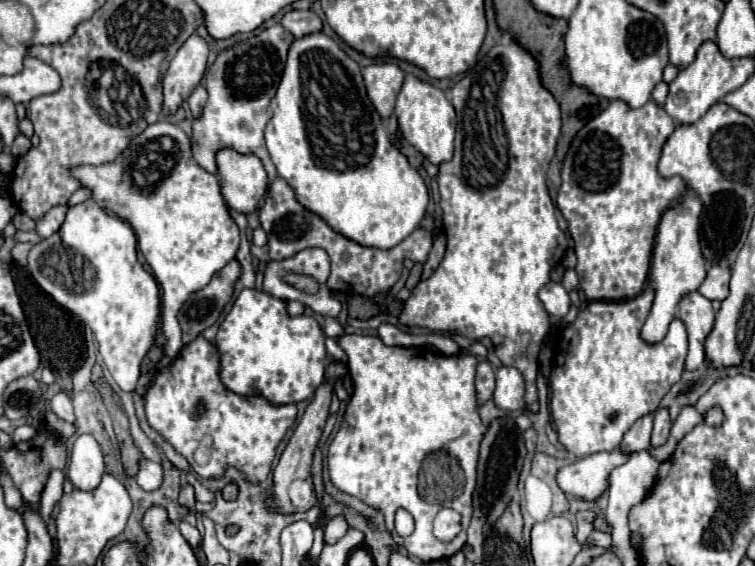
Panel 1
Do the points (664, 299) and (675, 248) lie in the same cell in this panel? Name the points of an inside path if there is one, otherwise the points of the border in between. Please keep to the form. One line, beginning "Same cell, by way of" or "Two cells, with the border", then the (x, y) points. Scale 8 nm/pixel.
Same cell, by way of (670, 273)

